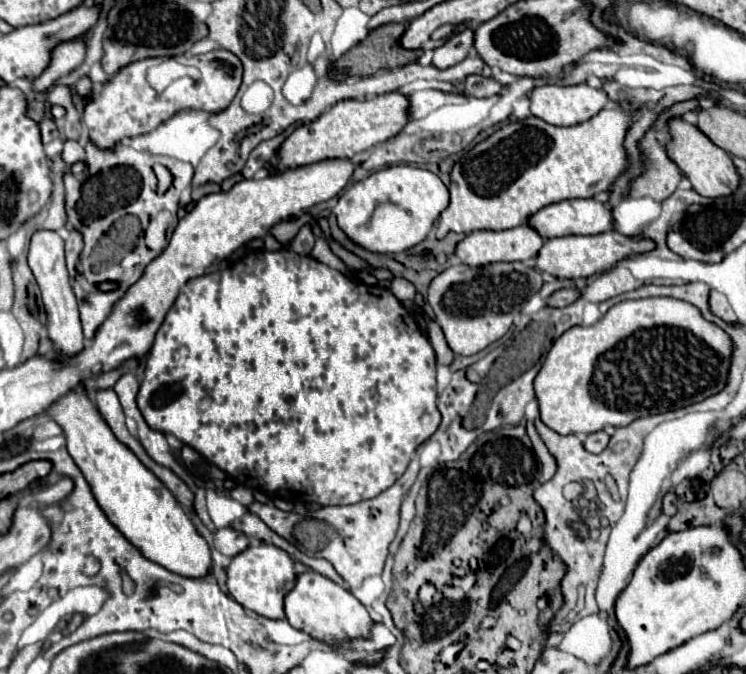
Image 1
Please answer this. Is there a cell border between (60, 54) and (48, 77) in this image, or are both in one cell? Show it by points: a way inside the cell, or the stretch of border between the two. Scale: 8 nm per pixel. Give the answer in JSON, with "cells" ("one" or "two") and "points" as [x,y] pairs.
{"cells":"one","points":[[57,66]]}

